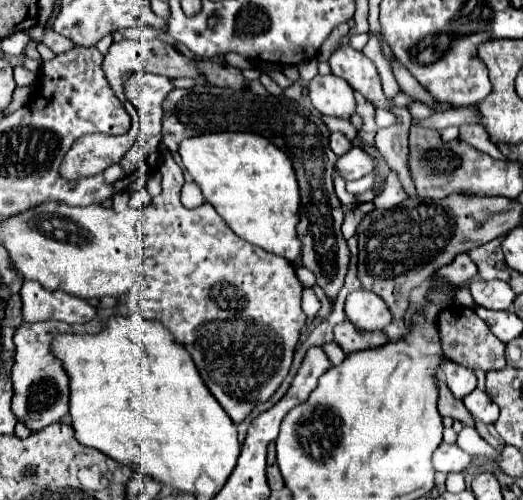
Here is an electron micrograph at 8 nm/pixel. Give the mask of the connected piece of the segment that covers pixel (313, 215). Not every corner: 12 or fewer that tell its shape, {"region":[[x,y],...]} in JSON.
{"region":[[172,89],[162,143],[250,131],[292,161],[300,261],[328,297],[350,251],[330,131],[300,101]]}

